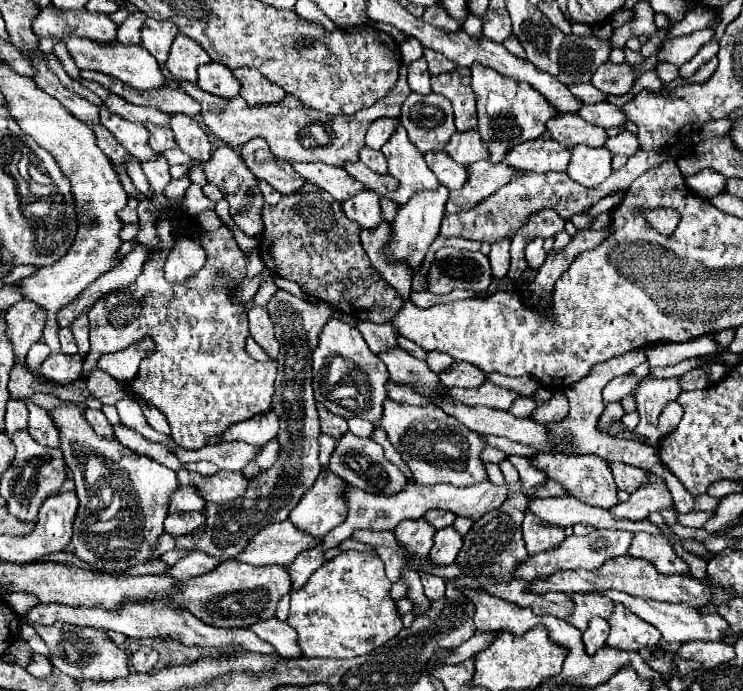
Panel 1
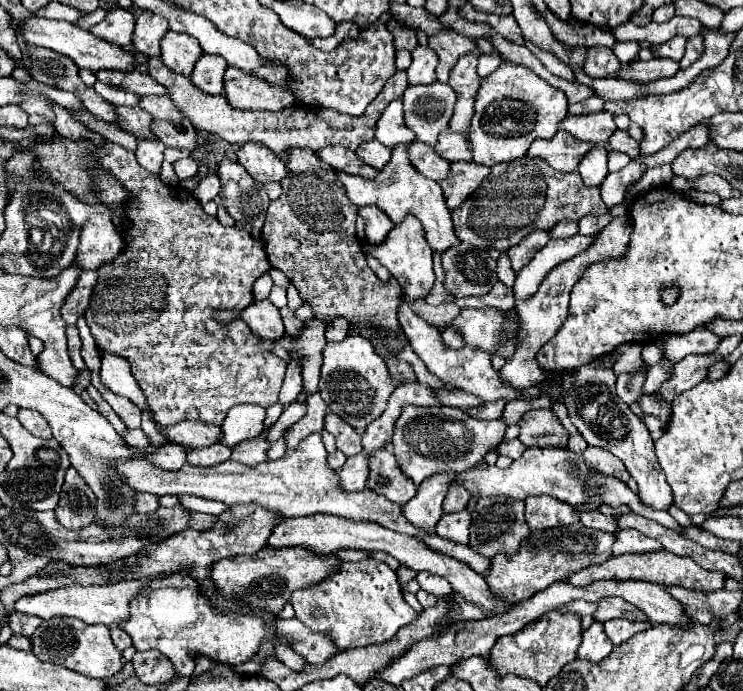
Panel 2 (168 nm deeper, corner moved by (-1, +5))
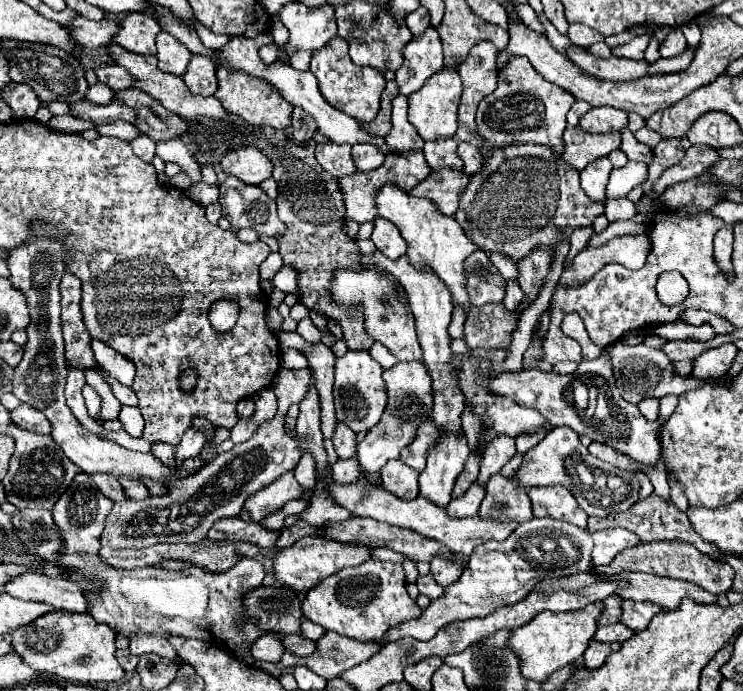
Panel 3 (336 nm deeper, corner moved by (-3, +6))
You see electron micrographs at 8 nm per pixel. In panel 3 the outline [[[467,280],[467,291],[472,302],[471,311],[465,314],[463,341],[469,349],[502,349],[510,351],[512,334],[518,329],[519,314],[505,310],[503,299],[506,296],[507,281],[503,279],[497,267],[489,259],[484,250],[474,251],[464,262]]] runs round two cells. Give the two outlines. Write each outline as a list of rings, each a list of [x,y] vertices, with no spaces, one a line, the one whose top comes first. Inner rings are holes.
[[[484,250],[474,251],[464,262],[467,291],[473,306],[503,303],[507,281]]]
[[[503,303],[472,306],[465,314],[463,341],[469,349],[510,351],[512,334],[518,329],[519,314],[505,310]]]

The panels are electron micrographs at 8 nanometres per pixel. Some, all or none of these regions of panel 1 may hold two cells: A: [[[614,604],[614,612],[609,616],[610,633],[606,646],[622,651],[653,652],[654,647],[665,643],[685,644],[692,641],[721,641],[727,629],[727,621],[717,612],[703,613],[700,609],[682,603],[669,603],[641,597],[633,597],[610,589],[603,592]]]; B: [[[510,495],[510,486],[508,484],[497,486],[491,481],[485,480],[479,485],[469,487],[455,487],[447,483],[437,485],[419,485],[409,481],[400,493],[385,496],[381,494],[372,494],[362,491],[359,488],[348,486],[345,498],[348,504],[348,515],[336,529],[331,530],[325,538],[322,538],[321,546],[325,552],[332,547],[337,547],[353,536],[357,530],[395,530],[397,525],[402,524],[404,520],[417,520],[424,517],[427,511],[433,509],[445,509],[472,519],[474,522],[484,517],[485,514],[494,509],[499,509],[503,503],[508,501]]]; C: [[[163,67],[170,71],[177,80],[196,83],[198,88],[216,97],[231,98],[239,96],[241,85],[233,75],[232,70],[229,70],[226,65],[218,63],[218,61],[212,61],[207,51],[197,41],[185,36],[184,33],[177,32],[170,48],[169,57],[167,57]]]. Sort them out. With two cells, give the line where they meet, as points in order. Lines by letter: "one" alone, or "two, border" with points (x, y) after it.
A: two, border (614, 604), (619, 602), (636, 616), (655, 627), (664, 643)
B: one
C: two, border (211, 60), (204, 62), (196, 69), (196, 82)

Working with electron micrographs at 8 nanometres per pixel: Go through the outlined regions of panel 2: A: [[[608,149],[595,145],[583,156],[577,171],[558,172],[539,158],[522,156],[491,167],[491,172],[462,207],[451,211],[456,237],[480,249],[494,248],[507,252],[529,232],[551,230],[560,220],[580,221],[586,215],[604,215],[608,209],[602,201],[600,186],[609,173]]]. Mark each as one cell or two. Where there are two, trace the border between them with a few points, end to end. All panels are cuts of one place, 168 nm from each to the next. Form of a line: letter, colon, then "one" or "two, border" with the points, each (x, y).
A: two, border (577, 170), (577, 174), (587, 185), (599, 186)

